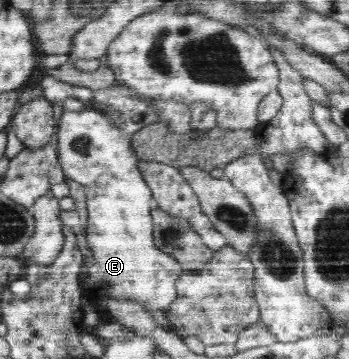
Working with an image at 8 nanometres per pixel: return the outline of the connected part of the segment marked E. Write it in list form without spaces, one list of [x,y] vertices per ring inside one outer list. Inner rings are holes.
[[[83,110],[82,112],[64,112],[62,118],[60,118],[60,122],[58,122],[58,160],[60,161],[60,165],[62,165],[62,171],[64,171],[65,178],[70,178],[82,184],[85,187],[86,195],[87,195],[87,211],[88,211],[88,218],[87,218],[87,226],[86,226],[86,242],[88,248],[92,252],[94,252],[94,262],[90,262],[89,260],[84,260],[84,266],[80,268],[80,286],[81,290],[84,295],[87,295],[90,300],[89,302],[99,308],[102,312],[100,314],[100,320],[104,320],[105,314],[107,311],[103,309],[103,302],[101,302],[102,297],[108,296],[110,298],[114,297],[116,299],[130,299],[130,301],[134,301],[136,303],[140,303],[152,317],[154,317],[154,321],[156,323],[160,323],[166,331],[172,331],[173,328],[167,319],[166,312],[169,309],[169,304],[172,304],[172,301],[177,297],[177,290],[176,290],[176,280],[178,277],[183,274],[183,264],[176,258],[171,257],[168,252],[162,251],[162,249],[156,247],[156,242],[154,240],[153,234],[153,218],[151,215],[152,207],[154,206],[154,200],[152,200],[152,191],[150,191],[150,186],[146,184],[144,181],[144,177],[142,173],[140,173],[139,168],[139,158],[137,158],[135,154],[135,149],[132,148],[131,144],[131,135],[128,135],[126,132],[122,131],[119,126],[110,120],[110,118],[104,114],[102,111],[97,110]]]

